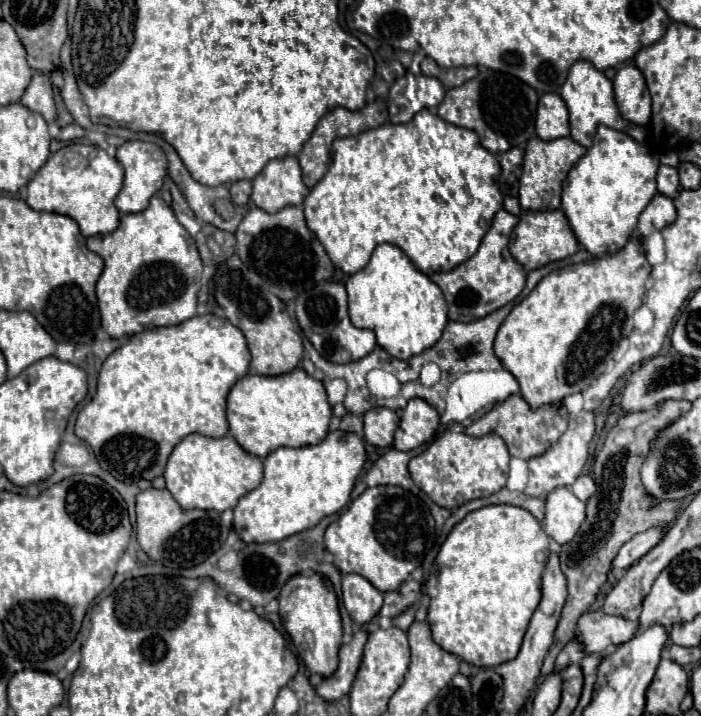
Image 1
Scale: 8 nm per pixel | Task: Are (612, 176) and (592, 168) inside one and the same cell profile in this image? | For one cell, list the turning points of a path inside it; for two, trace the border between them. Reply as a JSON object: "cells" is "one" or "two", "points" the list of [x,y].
{"cells":"one","points":[[603,171]]}

